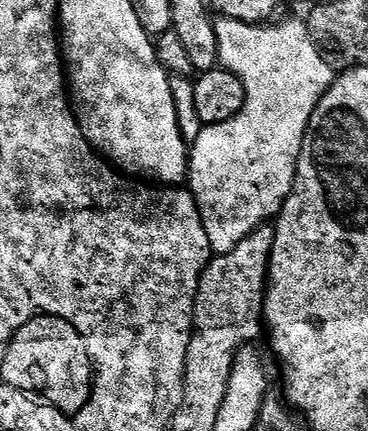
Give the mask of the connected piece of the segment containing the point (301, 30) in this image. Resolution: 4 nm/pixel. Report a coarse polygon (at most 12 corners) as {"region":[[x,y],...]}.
{"region":[[303,19],[215,21],[244,89],[202,127],[171,77],[214,250],[279,213],[334,79]]}

